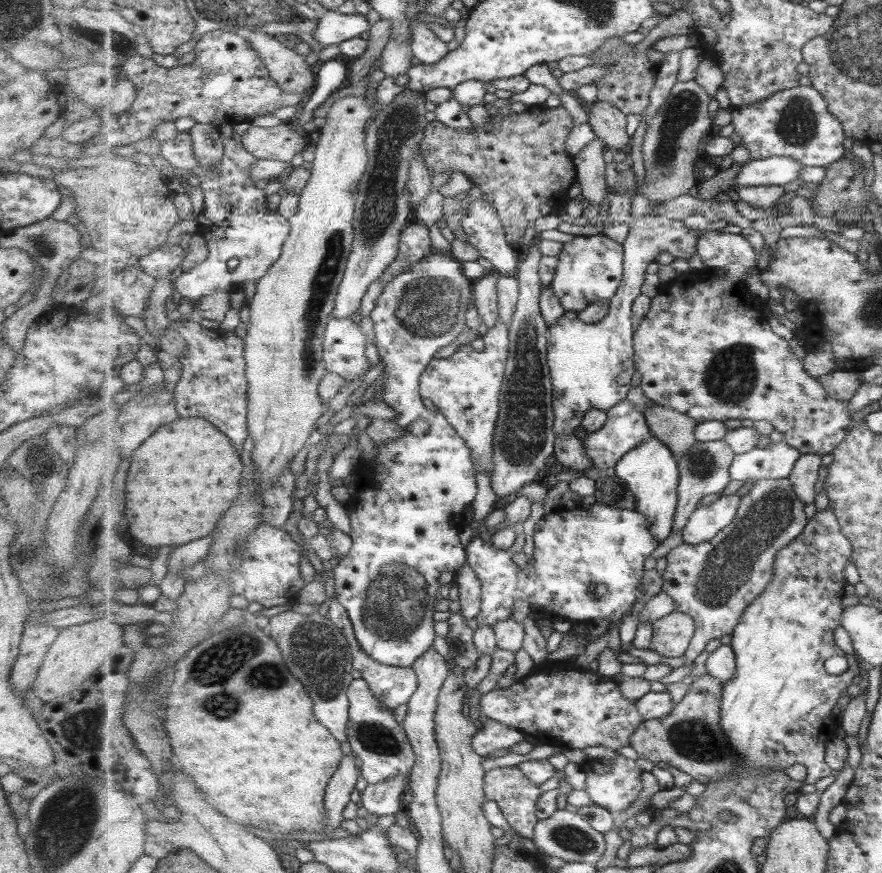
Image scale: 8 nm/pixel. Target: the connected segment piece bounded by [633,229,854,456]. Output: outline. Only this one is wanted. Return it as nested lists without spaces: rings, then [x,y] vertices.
[[[718,229],[700,237],[697,253],[705,261],[707,271],[719,272],[719,276],[709,272],[677,275],[679,280],[685,278],[687,286],[667,283],[666,291],[652,298],[651,308],[634,334],[633,357],[641,374],[640,387],[654,403],[685,413],[699,424],[731,419],[763,420],[781,432],[789,446],[801,454],[825,456],[835,452],[853,427],[852,402],[831,398],[821,381],[807,372],[804,361],[795,356],[789,342],[771,330],[768,320],[771,313],[765,300],[751,292],[751,284],[747,284],[749,270],[759,266],[753,246],[739,233]]]

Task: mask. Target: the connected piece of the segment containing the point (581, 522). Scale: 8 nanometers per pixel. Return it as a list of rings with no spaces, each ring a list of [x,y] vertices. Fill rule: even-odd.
[[[594,500],[578,505],[572,510],[556,509],[543,515],[535,524],[533,563],[521,569],[511,560],[509,550],[499,550],[485,535],[474,536],[466,546],[468,563],[482,580],[482,608],[476,621],[479,626],[495,626],[514,615],[517,598],[539,606],[537,615],[555,612],[559,619],[569,619],[576,624],[588,624],[595,618],[608,618],[610,623],[621,623],[621,618],[631,611],[645,574],[647,556],[659,548],[660,540],[652,532],[651,521],[639,511],[613,508]]]

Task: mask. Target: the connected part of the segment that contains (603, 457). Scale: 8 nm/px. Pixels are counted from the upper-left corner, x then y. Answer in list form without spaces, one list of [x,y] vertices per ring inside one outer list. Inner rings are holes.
[[[628,398],[622,400],[607,412],[608,422],[597,433],[590,433],[584,441],[584,447],[587,449],[588,455],[593,459],[595,468],[605,470],[606,468],[614,468],[614,466],[631,451],[632,448],[638,447],[640,444],[650,441],[652,432],[650,425],[636,405]]]

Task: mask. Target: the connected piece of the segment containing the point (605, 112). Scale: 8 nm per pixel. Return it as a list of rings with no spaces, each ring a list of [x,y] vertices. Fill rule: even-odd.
[[[597,100],[590,108],[588,123],[610,150],[627,152],[632,136],[627,134],[627,115],[617,107]]]

